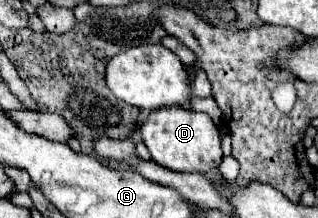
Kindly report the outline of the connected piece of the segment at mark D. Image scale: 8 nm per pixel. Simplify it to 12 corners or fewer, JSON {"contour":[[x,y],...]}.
{"contour":[[187,108],[149,112],[151,160],[207,174],[223,160],[219,130]]}

